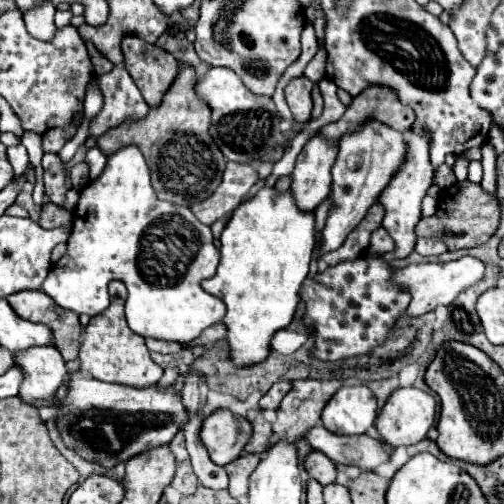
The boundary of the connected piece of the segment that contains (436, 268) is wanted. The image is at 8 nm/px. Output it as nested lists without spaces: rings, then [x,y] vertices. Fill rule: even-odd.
[[[462,257],[462,259],[456,259],[456,261],[448,261],[448,263],[408,265],[408,267],[394,273],[394,281],[398,285],[404,285],[404,287],[410,289],[412,301],[406,309],[406,315],[416,317],[416,315],[424,315],[428,311],[434,311],[438,305],[450,305],[450,301],[454,301],[462,291],[476,285],[484,277],[484,271],[486,271],[486,265],[480,259]]]

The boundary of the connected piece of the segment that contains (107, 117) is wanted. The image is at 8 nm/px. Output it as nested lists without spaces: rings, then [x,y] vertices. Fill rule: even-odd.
[[[114,67],[100,77],[104,107],[90,123],[90,135],[98,137],[124,119],[140,119],[148,113],[148,103],[124,67]]]

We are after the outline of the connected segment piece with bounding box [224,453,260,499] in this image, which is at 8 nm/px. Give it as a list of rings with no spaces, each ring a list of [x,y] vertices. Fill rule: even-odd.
[[[246,453],[246,455],[238,457],[236,461],[232,461],[232,463],[228,463],[224,467],[226,473],[228,473],[228,477],[230,477],[228,489],[230,489],[230,495],[234,499],[244,497],[248,493],[248,477],[256,469],[258,461],[260,461],[258,453]]]

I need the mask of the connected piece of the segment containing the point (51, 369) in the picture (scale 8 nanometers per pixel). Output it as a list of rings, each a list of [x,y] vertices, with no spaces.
[[[34,347],[28,353],[16,353],[16,365],[24,371],[24,381],[20,385],[18,397],[24,403],[46,401],[50,407],[60,407],[56,399],[58,387],[66,379],[64,359],[54,347]]]

